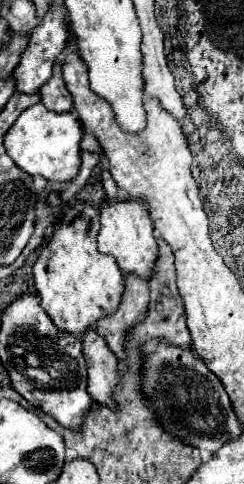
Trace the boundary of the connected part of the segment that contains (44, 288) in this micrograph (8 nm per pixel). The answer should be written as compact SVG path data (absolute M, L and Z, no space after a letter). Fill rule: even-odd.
M60 193L46 195L46 205L56 211L54 233L46 247L42 247L32 273L40 295L42 309L52 317L54 325L72 335L82 335L104 313L112 313L120 303L124 291L124 275L116 261L96 249L96 235L100 229L98 211L90 203L66 205Z

